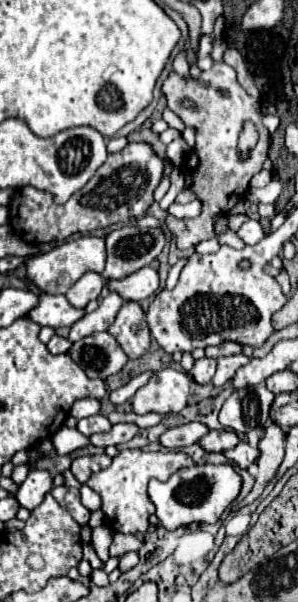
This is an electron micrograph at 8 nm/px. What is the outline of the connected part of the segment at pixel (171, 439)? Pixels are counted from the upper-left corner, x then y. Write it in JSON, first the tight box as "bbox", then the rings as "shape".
{"bbox":[160,423,208,449],"shape":[[[186,423],[186,425],[178,425],[168,429],[166,433],[160,435],[160,445],[168,447],[168,449],[176,449],[176,447],[184,447],[184,445],[192,445],[196,443],[200,437],[204,437],[208,433],[206,425],[200,423]]]}

